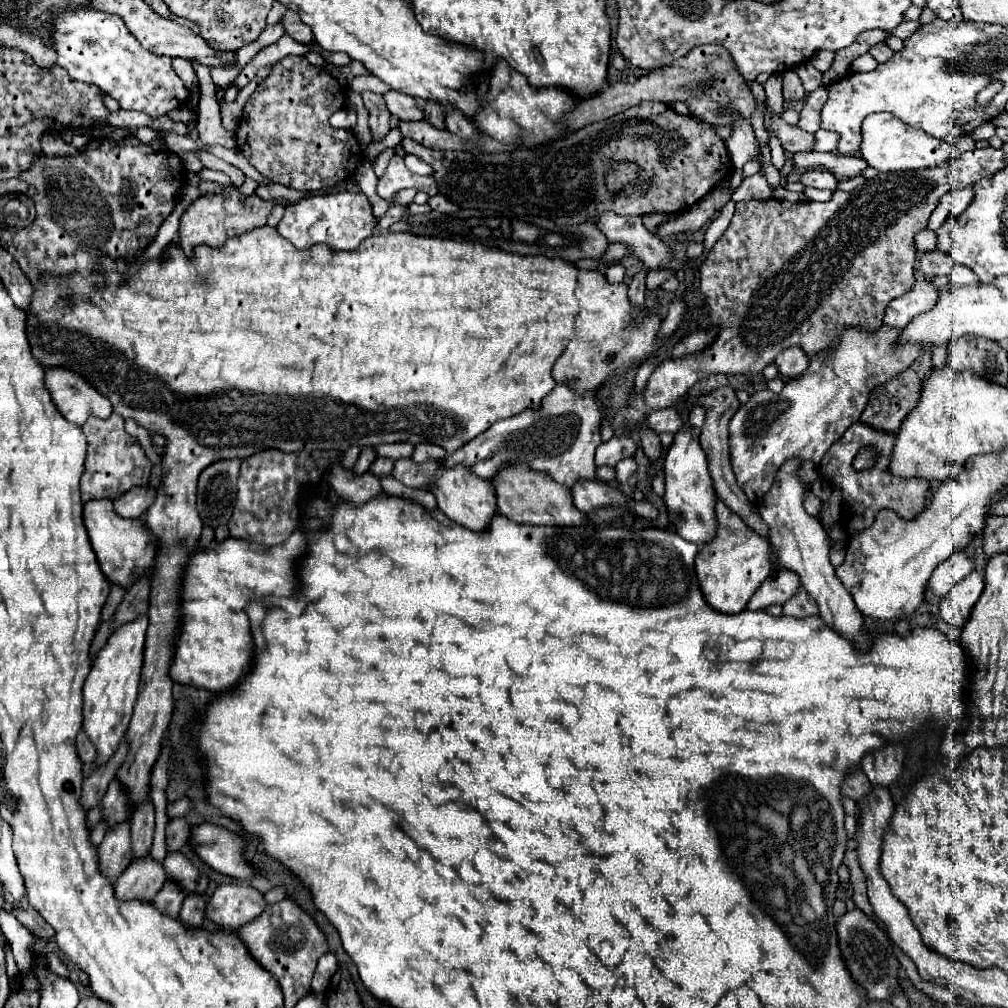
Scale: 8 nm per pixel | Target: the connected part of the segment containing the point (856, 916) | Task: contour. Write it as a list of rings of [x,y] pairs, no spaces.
[[[859,908],[847,912],[841,920],[837,920],[839,930],[839,946],[841,954],[845,958],[845,964],[857,984],[861,984],[869,998],[873,1000],[889,1000],[891,990],[899,986],[899,962],[893,958],[893,952],[889,948],[887,936],[883,930],[879,930]]]

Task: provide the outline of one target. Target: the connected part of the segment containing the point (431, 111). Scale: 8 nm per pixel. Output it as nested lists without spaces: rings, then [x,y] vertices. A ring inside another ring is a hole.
[[[427,100],[427,102],[425,102],[425,114],[427,114],[427,122],[429,122],[429,124],[433,124],[435,128],[445,128],[445,126],[443,126],[443,114],[445,114],[445,110],[441,108],[439,102]]]

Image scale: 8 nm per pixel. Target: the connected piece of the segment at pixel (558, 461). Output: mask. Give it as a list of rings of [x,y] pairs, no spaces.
[[[555,386],[545,398],[543,408],[525,410],[511,418],[495,422],[487,432],[473,438],[455,454],[443,460],[443,468],[457,464],[471,468],[483,480],[493,480],[503,464],[527,464],[535,472],[545,472],[553,482],[573,488],[579,480],[597,480],[593,454],[601,444],[599,426],[605,408],[599,396],[575,396],[567,386]]]

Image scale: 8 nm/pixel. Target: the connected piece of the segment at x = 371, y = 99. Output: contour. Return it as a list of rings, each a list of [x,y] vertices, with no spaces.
[[[363,92],[363,102],[365,102],[365,108],[369,110],[369,128],[371,128],[372,139],[379,142],[391,130],[391,126],[389,126],[389,116],[391,114],[387,112],[385,98],[381,94]]]

